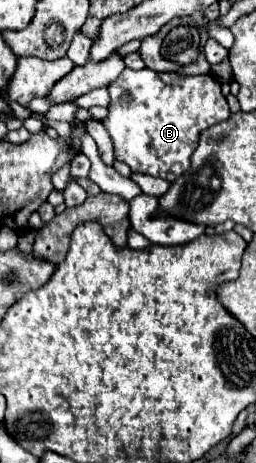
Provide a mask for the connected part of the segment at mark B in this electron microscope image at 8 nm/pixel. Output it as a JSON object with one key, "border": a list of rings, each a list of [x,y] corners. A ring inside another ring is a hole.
{"border":[[[125,68],[123,74],[113,84],[109,84],[109,94],[111,106],[109,116],[103,120],[103,124],[115,142],[115,158],[125,162],[131,172],[157,176],[167,182],[173,182],[183,172],[187,172],[189,158],[199,144],[199,134],[205,128],[219,124],[231,116],[227,100],[221,94],[221,84],[211,74],[179,76],[175,72],[153,72],[149,68],[143,68],[139,72]]]}

